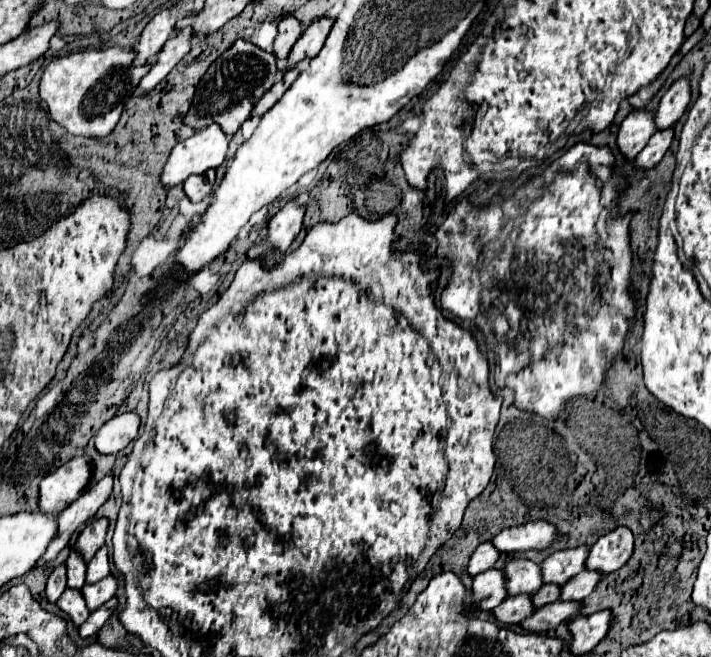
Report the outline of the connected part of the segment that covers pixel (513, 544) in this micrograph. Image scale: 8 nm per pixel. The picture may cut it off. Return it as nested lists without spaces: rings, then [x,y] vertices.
[[[533,520],[521,526],[511,526],[501,530],[491,542],[499,552],[523,552],[523,550],[547,550],[551,542],[559,538],[553,522]]]

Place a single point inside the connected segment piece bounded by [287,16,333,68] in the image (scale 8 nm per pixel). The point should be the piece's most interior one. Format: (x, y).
(313, 38)

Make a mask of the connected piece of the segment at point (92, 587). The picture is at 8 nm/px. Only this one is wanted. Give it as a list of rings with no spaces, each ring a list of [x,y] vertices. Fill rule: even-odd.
[[[107,576],[95,584],[85,584],[83,586],[83,596],[87,602],[87,608],[93,612],[99,606],[103,606],[107,600],[111,600],[115,596],[119,588],[119,580],[115,576]]]

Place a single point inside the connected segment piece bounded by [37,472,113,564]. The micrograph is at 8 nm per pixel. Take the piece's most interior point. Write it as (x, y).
(84, 508)

